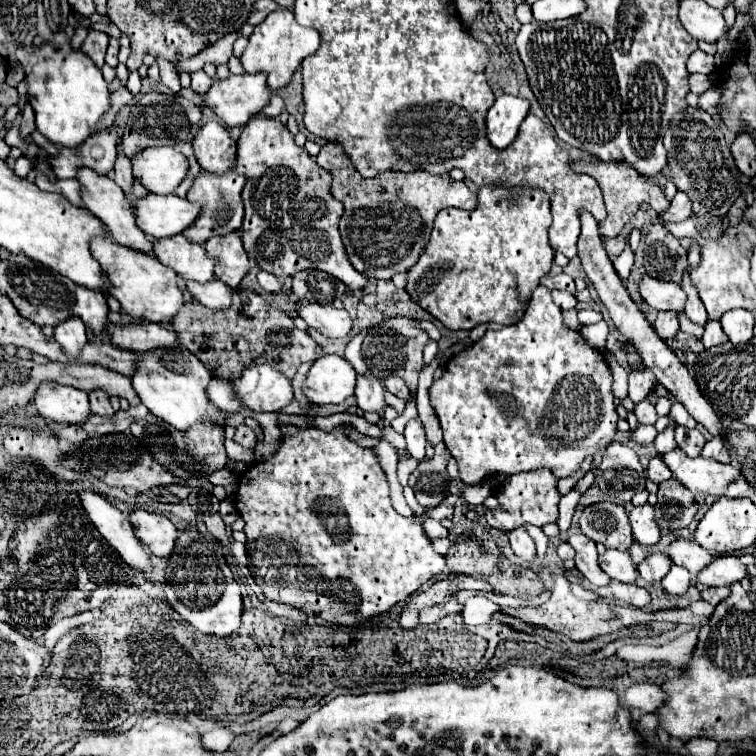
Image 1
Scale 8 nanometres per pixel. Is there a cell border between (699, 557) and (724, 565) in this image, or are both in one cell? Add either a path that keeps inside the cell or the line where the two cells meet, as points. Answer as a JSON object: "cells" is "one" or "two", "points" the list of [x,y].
{"cells":"two","points":[[692,577],[697,577],[697,574],[699,574],[699,572],[702,572],[706,567],[709,567],[709,564],[712,564],[714,557]]}

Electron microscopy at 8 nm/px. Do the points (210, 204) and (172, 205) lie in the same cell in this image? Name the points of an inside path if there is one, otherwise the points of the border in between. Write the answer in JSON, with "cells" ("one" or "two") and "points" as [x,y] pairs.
{"cells":"two","points":[[183,234],[189,226],[195,223],[201,211],[198,203],[191,202],[186,198]]}

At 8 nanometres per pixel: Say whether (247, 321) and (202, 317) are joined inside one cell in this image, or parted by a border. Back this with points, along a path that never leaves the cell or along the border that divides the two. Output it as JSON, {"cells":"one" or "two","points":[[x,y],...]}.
{"cells":"one","points":[[240,329]]}

